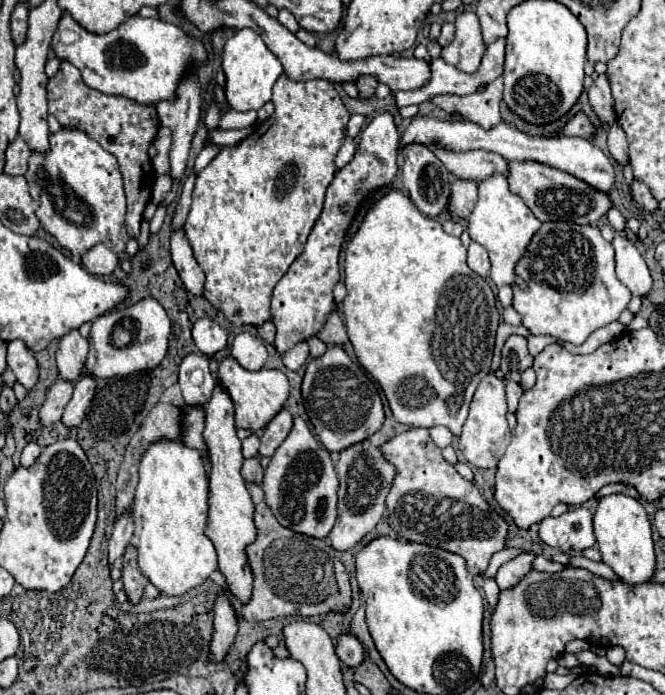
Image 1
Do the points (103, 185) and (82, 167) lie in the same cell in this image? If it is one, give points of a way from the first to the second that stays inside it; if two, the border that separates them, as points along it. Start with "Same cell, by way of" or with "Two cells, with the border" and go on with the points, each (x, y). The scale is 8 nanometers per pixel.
Same cell, by way of (97, 173)

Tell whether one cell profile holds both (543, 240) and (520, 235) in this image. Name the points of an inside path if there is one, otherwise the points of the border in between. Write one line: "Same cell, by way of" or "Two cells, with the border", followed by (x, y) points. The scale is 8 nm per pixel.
Two cells, with the border (525, 284), (525, 281), (515, 272), (515, 268), (518, 261), (524, 256), (530, 241), (532, 241), (532, 237), (538, 232), (543, 222)

